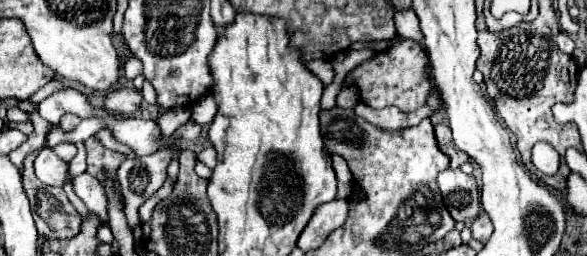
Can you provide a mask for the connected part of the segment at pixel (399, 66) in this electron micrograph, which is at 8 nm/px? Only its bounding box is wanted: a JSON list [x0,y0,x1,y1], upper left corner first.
[346,40,434,114]

